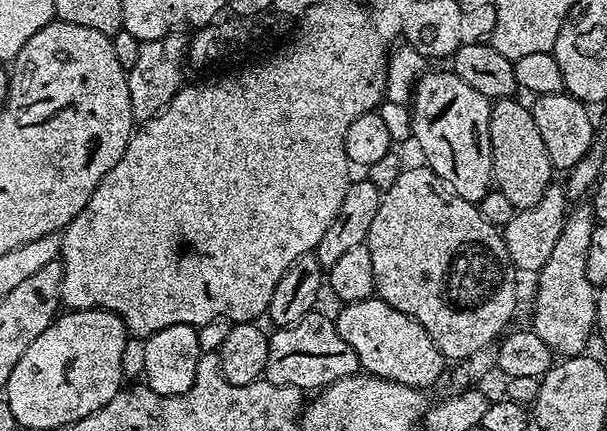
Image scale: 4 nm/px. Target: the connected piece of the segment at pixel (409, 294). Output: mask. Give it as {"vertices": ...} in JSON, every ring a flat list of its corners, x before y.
{"vertices":[[420,166,402,170,399,181,382,194,375,221,371,221,367,246,375,273,373,289,376,298,387,301,391,309,399,309,399,313,419,321,446,360,460,361,502,338,517,307,518,276,507,253,504,234,483,221,480,206,459,197,429,166]]}

